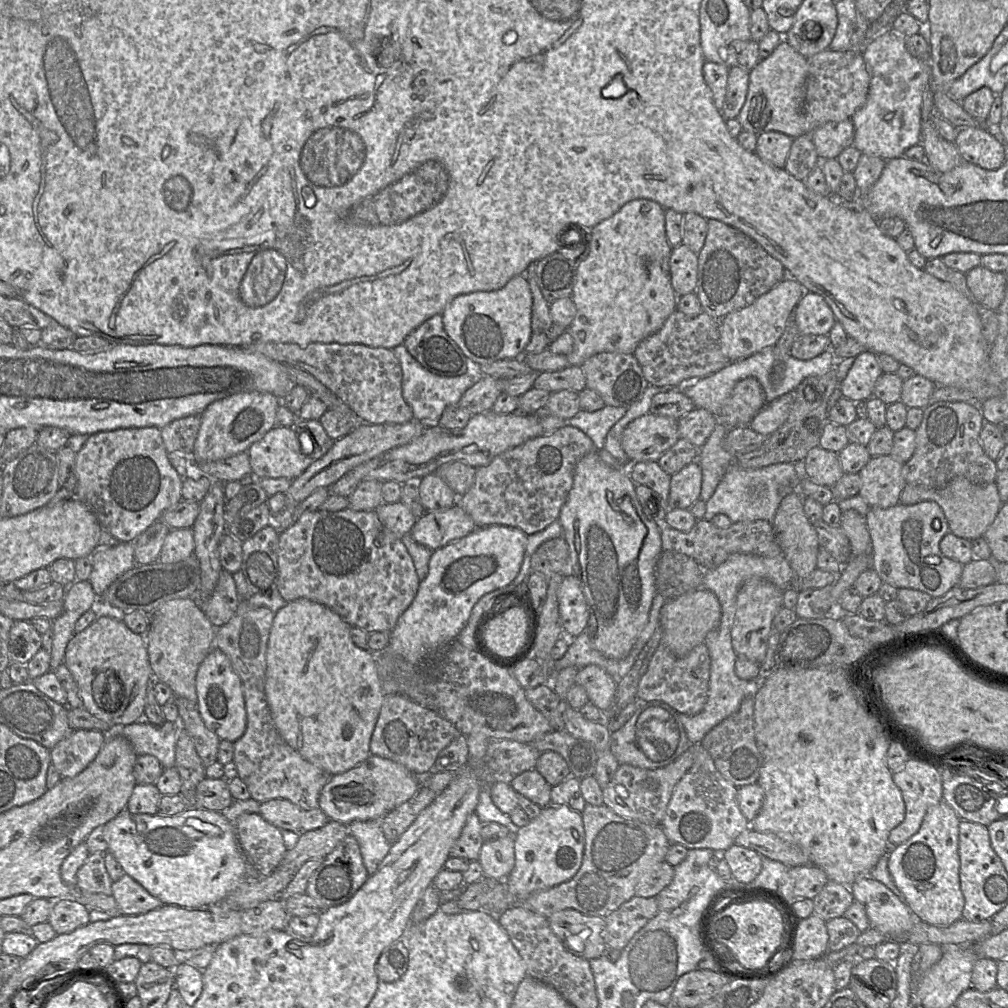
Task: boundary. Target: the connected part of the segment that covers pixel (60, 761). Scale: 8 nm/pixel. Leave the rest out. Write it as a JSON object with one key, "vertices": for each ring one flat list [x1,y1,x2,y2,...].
{"vertices":[[76,730,52,749,51,763,62,778,82,772,97,756,105,742,105,734,97,730]]}

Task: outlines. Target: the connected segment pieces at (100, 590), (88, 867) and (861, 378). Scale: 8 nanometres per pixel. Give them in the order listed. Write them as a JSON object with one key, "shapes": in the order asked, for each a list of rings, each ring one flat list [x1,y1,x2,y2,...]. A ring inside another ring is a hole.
{"shapes":[[[120,542,115,546,96,547,90,555,92,571,88,581,100,600,107,588,136,563,131,542]],[[104,853,89,854,76,874,76,885,85,892,111,895,112,883,105,867]],[[865,350,855,357,846,377,839,383,839,394,853,402,867,401,883,374,877,354]]]}

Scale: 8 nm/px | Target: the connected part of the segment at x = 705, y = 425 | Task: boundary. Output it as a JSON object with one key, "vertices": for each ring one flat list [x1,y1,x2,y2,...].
{"vertices":[[694,408,678,419,679,437,700,448,716,426,716,417,704,408]]}

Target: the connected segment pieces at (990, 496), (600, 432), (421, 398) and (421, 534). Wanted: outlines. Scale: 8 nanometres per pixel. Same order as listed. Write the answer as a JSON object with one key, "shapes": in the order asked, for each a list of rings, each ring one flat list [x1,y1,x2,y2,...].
{"shapes":[[[956,476,942,488,926,488,916,484,906,484,900,503,911,505,922,501,935,501,944,511,950,531,958,537,973,540,982,537,996,518,1003,502,996,482,976,484,964,476]],[[605,406,594,412,579,410,567,420,567,425,573,426,586,434,597,450,605,446,605,438,610,428,621,419,627,407]],[[400,344,391,351,399,360,402,369,402,395,405,402,411,407,413,420,422,424,438,423,443,411,449,406,457,406,465,391,474,385,482,375,477,368,460,376,446,377,433,374,424,369,417,360]],[[456,503,445,510,426,512,410,533,417,543,434,551,476,529,473,519]]]}

